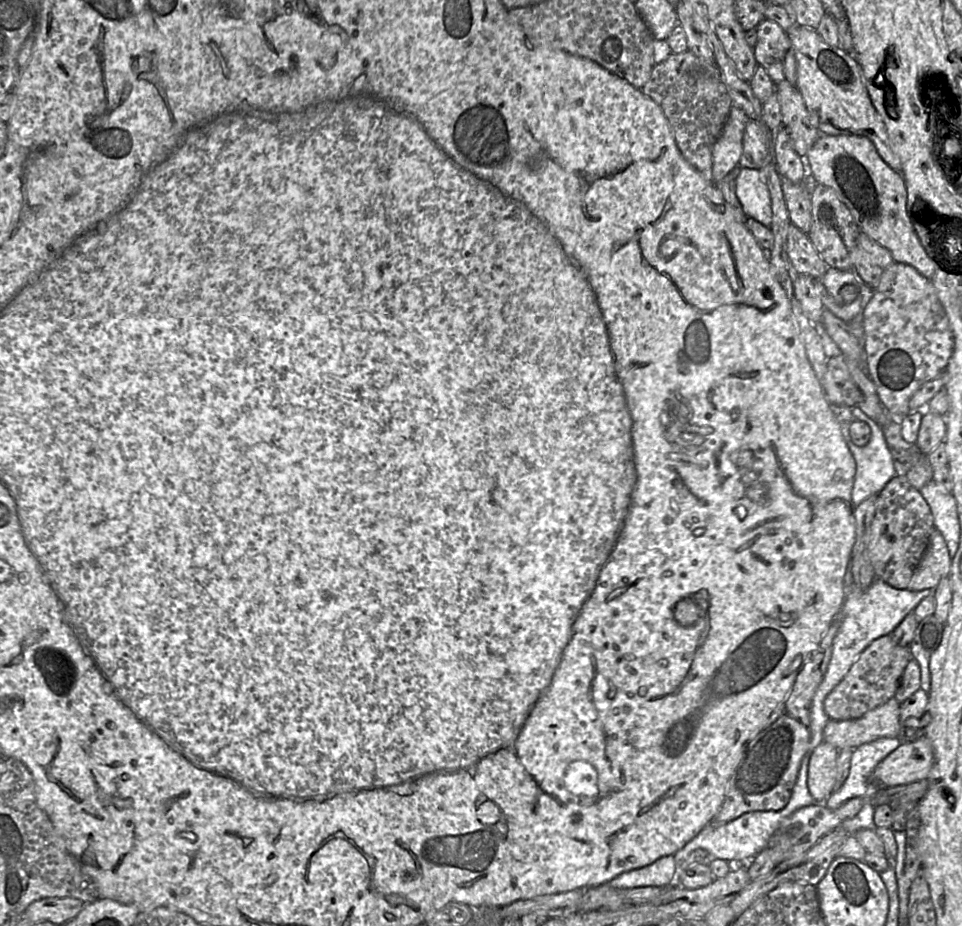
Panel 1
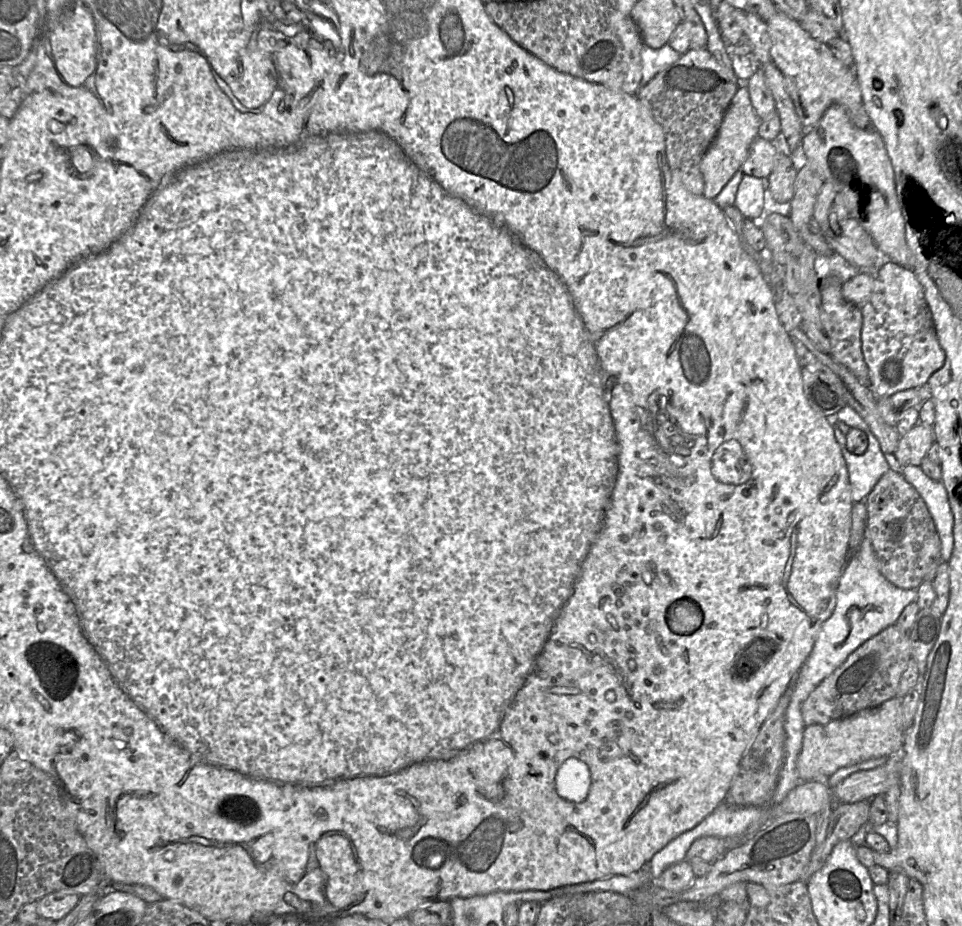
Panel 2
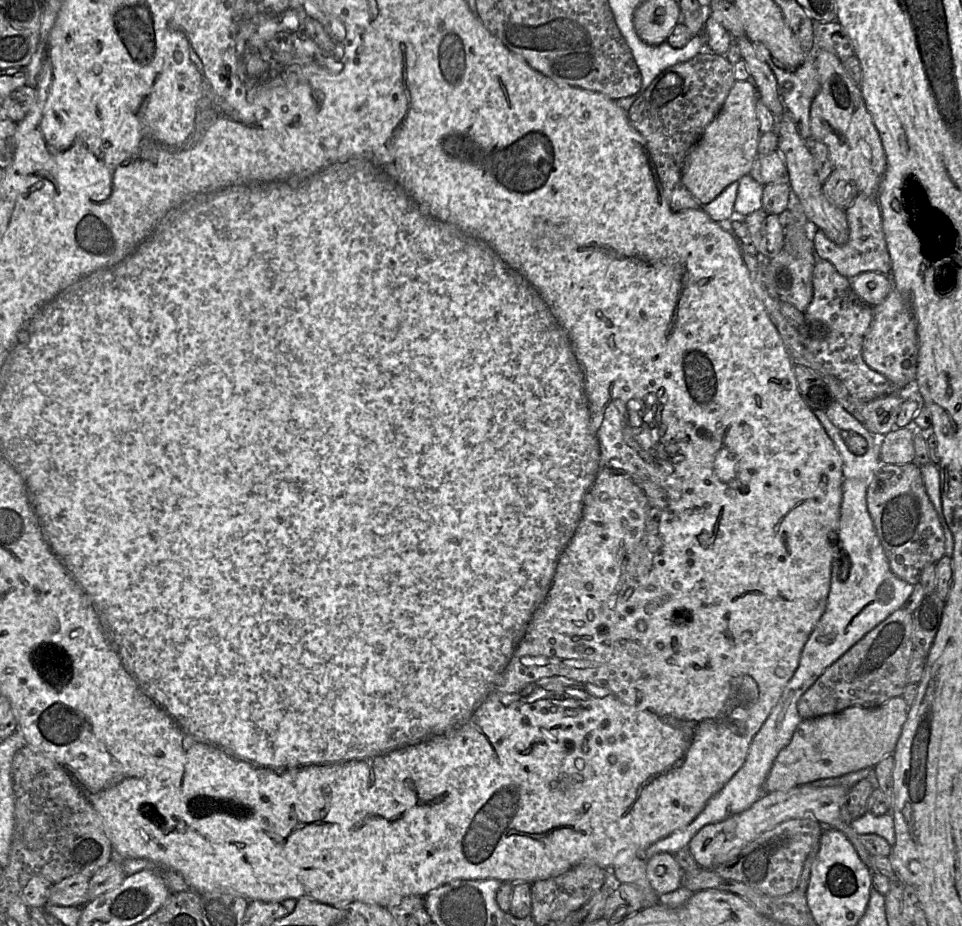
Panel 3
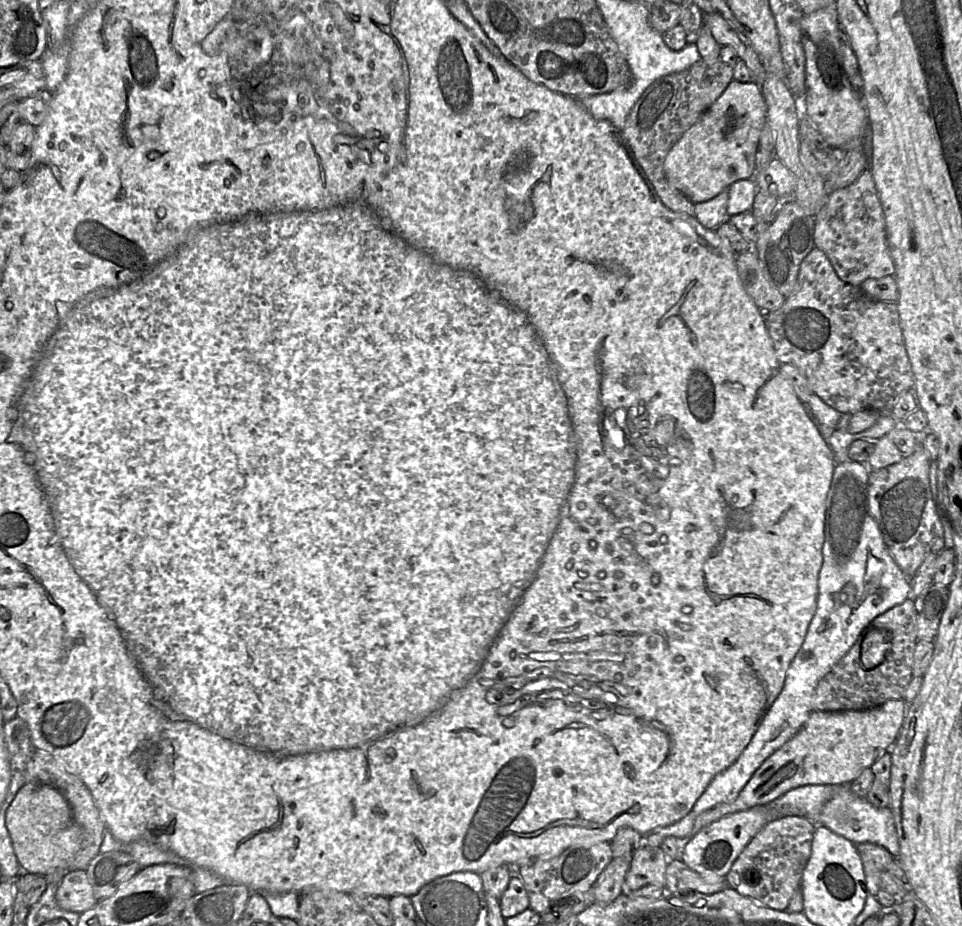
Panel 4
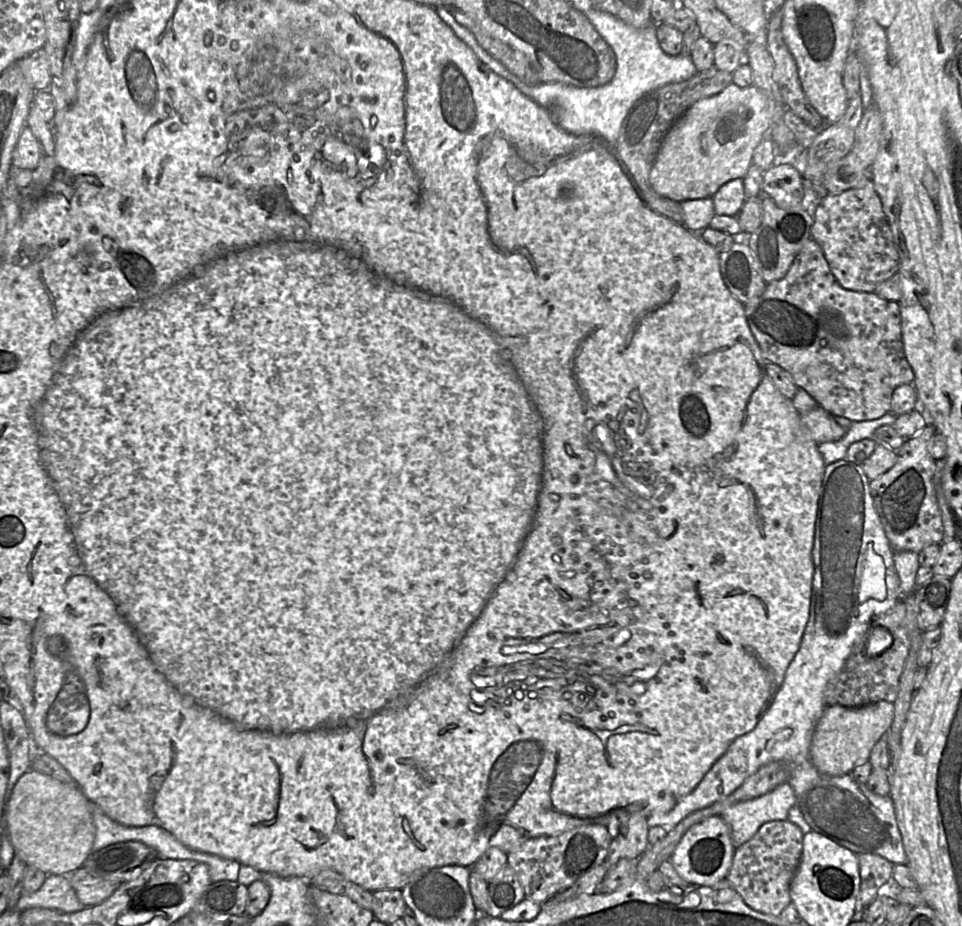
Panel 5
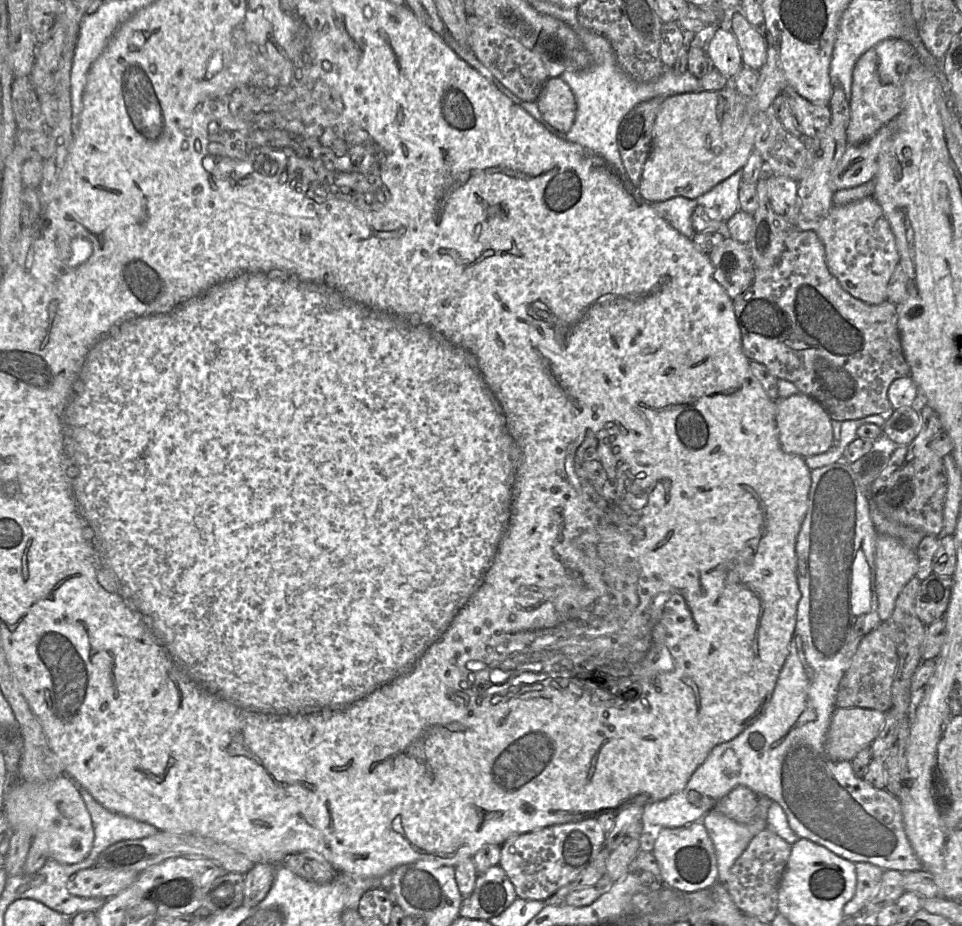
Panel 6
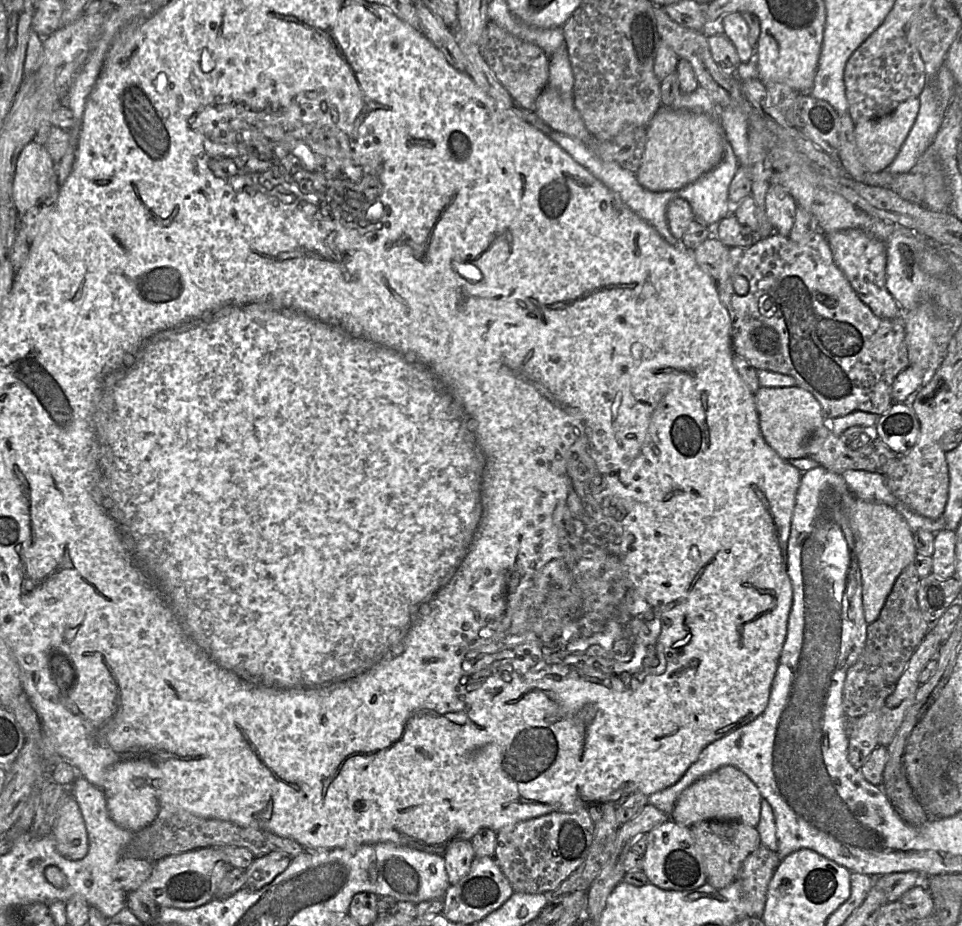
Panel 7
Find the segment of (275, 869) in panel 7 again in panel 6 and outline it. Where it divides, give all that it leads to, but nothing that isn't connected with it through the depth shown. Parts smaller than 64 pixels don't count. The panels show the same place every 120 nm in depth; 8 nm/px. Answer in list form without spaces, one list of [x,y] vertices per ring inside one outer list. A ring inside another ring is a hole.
[[[256,863],[245,874],[242,905],[254,907],[266,897],[274,882],[275,867],[270,863]]]

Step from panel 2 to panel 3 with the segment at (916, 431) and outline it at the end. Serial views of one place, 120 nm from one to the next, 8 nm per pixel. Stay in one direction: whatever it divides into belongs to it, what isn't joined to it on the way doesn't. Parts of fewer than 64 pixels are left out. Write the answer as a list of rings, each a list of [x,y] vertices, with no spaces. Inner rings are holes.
[[[914,425],[893,429],[883,436],[880,449],[882,464],[913,463],[915,457],[913,439],[916,433]]]

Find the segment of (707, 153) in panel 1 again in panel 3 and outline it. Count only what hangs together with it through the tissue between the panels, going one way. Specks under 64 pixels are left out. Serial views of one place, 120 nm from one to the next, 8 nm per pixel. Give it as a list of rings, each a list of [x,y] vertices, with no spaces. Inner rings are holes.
[[[705,48],[693,58],[658,74],[627,111],[630,125],[645,139],[647,152],[674,212],[703,206],[682,184],[682,166],[688,152],[720,112],[735,82],[734,65],[725,55]]]

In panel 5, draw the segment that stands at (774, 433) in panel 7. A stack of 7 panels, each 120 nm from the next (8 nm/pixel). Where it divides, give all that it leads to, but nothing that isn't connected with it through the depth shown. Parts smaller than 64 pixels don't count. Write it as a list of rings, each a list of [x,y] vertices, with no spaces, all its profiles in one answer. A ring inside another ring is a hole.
[[[822,407],[800,415],[801,424],[807,428],[812,439],[819,445],[838,441],[845,436],[847,429],[841,427],[829,412]]]

